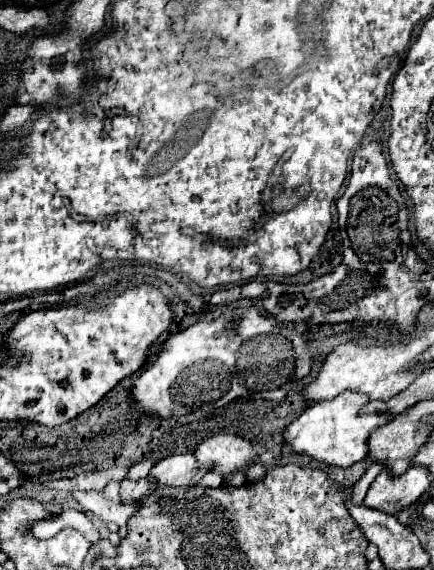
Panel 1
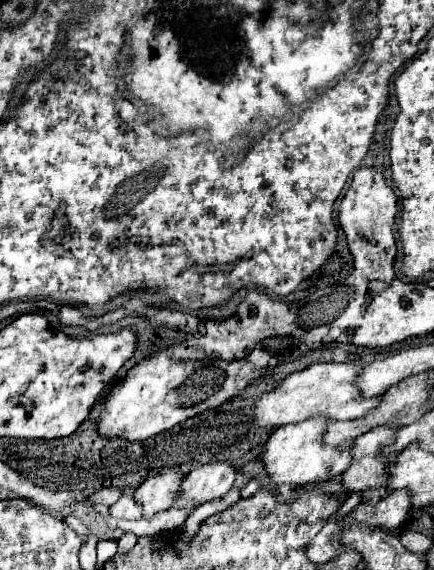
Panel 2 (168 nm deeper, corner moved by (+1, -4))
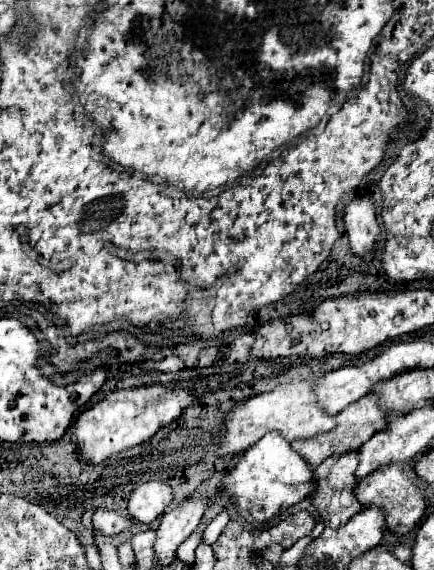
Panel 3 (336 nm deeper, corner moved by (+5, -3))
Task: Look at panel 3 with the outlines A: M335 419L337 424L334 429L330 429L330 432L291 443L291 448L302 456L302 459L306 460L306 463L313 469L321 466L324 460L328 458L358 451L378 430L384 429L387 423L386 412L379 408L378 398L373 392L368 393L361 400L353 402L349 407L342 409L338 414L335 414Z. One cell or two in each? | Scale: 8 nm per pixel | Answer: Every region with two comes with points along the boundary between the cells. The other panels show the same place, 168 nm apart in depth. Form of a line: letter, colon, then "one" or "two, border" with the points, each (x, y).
A: one

